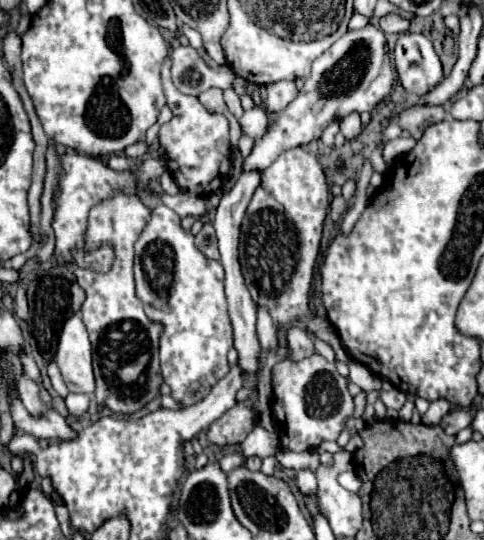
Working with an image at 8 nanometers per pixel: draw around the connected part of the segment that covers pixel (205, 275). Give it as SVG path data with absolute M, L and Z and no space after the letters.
M157 206L151 212L151 220L149 224L143 228L139 240L135 242L135 286L137 286L137 296L141 298L143 306L145 306L145 314L149 316L149 320L159 322L163 326L161 330L161 374L165 384L171 386L171 396L175 400L179 400L183 406L191 406L197 400L201 400L203 396L207 396L209 388L213 388L213 384L217 384L217 380L221 380L227 372L229 372L229 364L227 364L227 352L233 346L233 336L231 336L231 328L229 328L229 312L227 312L227 296L225 296L225 286L223 286L223 268L219 262L205 258L193 244L193 234L189 230L185 230L181 226L181 218L177 216L177 212L173 212L167 206Z

